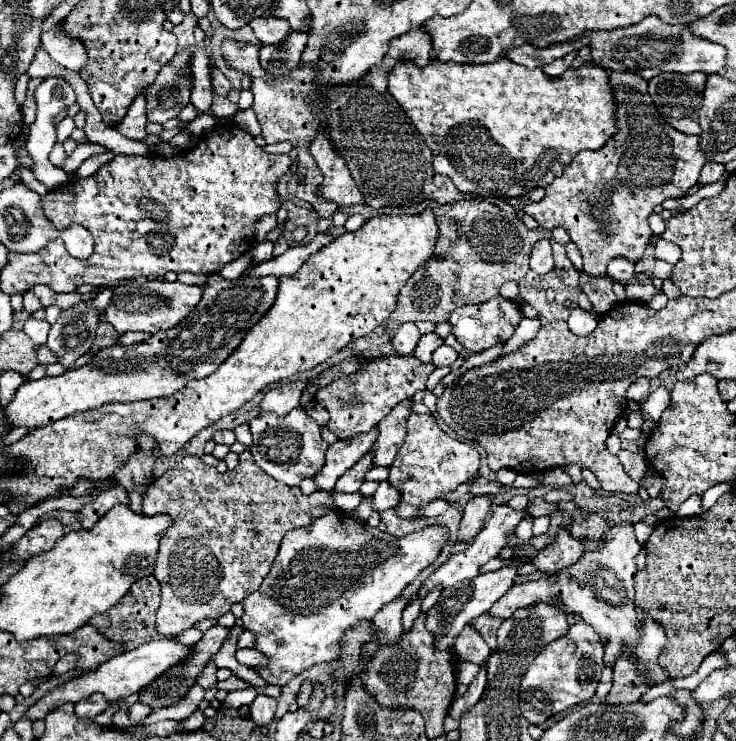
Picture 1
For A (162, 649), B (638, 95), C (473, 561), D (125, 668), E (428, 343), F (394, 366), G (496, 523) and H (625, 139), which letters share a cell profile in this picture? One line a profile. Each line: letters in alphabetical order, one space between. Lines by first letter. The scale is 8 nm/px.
A D
B H
C G
E
F

